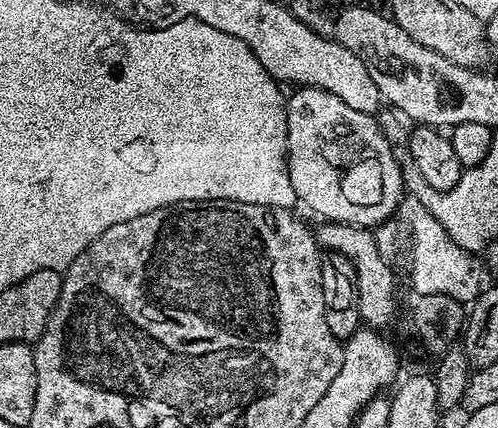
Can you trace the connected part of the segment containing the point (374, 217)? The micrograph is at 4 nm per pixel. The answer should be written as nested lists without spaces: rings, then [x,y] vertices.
[[[305,86],[295,91],[296,95],[287,99],[288,108],[288,171],[290,184],[296,193],[297,203],[309,206],[317,214],[317,219],[341,222],[351,226],[376,228],[379,222],[397,213],[397,206],[406,194],[404,174],[396,163],[396,154],[388,143],[386,135],[380,131],[377,119],[366,112],[354,112],[350,104],[338,100],[325,90],[315,90]]]

